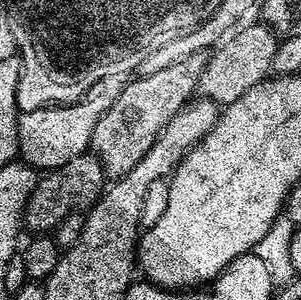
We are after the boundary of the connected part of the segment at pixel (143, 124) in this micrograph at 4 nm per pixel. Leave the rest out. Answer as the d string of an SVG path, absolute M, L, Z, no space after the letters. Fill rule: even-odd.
M196 52L191 54L191 58L183 58L183 62L174 62L159 70L159 74L138 76L126 83L123 94L115 98L111 110L99 118L89 143L92 155L97 157L106 177L127 174L131 166L135 166L135 162L139 162L139 158L155 146L155 140L167 122L171 122L171 118L175 118L175 114L179 114L179 110L194 99L206 59L206 53Z

